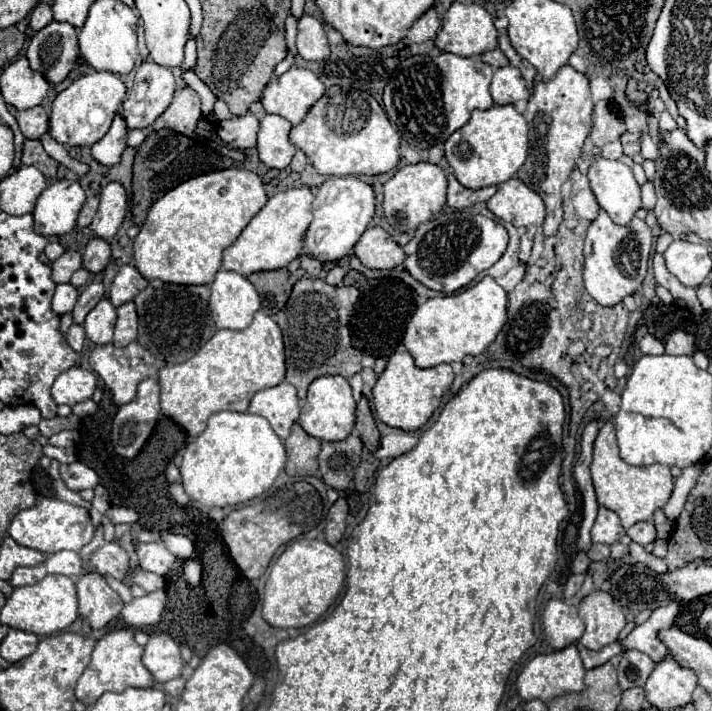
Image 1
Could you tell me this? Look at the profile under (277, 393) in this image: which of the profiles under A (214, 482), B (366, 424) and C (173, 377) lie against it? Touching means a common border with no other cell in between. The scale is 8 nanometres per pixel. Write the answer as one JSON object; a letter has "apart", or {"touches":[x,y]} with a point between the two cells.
{"A":{"touches":[268,423]},"B":"apart","C":{"touches":[265,389]}}

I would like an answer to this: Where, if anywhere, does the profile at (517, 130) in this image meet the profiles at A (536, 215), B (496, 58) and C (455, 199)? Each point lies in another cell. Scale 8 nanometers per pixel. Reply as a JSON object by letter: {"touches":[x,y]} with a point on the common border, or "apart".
{"A":{"touches":[506,181]},"B":"apart","C":{"touches":[469,187]}}

